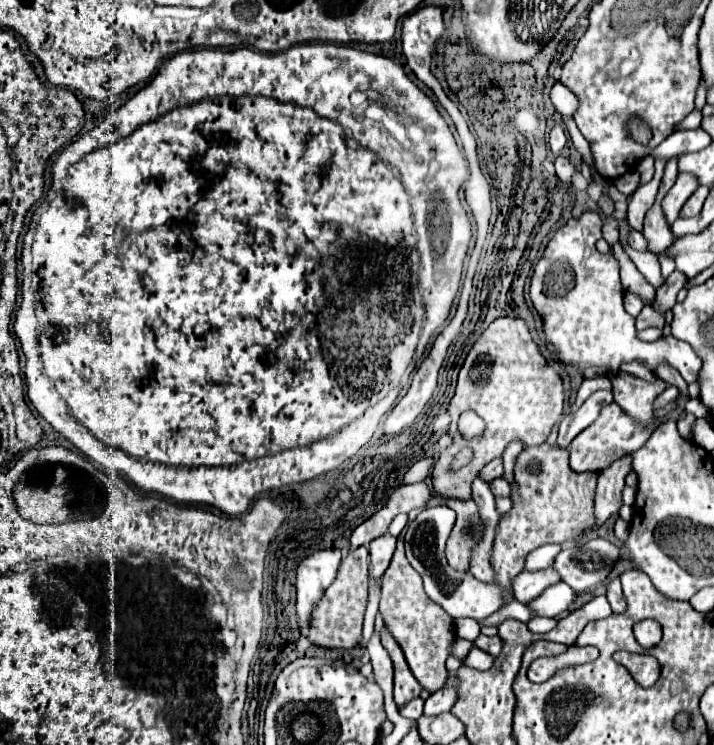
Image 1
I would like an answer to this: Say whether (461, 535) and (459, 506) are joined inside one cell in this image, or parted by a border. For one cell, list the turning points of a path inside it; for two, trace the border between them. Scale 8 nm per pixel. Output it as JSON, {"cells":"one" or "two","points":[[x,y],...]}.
{"cells":"one","points":[[466,521]]}

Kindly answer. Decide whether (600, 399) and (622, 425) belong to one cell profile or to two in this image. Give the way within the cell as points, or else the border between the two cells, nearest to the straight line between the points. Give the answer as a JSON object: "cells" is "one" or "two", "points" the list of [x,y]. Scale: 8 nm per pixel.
{"cells":"two","points":[[568,449],[572,440],[580,432],[588,429],[588,426],[591,426],[600,417],[600,412],[606,406],[614,403]]}

